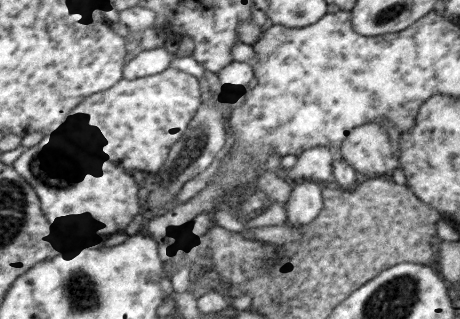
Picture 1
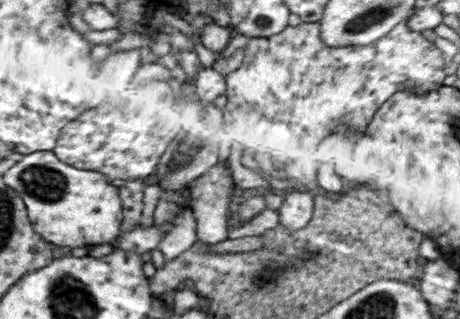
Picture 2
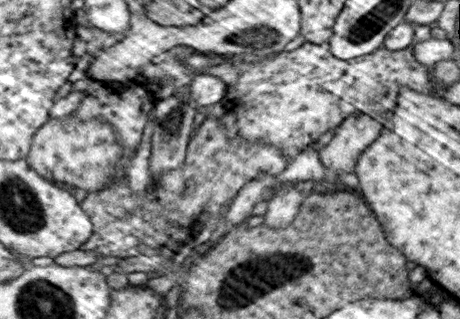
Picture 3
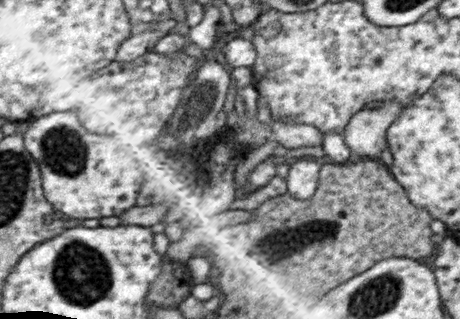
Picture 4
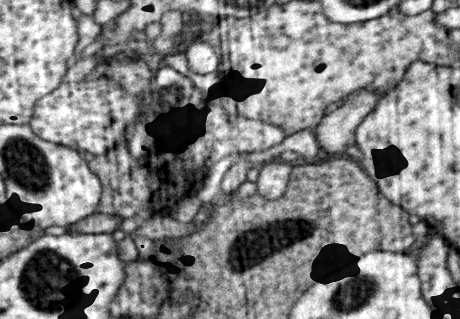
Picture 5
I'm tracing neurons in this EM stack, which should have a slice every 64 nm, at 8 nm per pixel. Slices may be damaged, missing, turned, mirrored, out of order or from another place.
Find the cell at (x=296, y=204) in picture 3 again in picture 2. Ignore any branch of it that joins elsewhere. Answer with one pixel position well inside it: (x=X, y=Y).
(x=296, y=211)

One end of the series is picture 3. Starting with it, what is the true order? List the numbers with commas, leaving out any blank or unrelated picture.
3, 5, 4, 2, 1

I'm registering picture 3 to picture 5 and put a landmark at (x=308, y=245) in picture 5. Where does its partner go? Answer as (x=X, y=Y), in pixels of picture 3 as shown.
(x=299, y=285)

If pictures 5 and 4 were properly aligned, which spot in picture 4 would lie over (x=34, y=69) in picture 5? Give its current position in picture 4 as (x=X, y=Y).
(x=79, y=50)

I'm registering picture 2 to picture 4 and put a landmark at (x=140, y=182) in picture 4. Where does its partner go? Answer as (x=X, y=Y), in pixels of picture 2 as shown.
(x=120, y=211)

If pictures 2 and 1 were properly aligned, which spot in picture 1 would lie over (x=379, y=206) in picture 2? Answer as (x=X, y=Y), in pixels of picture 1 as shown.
(x=394, y=192)

